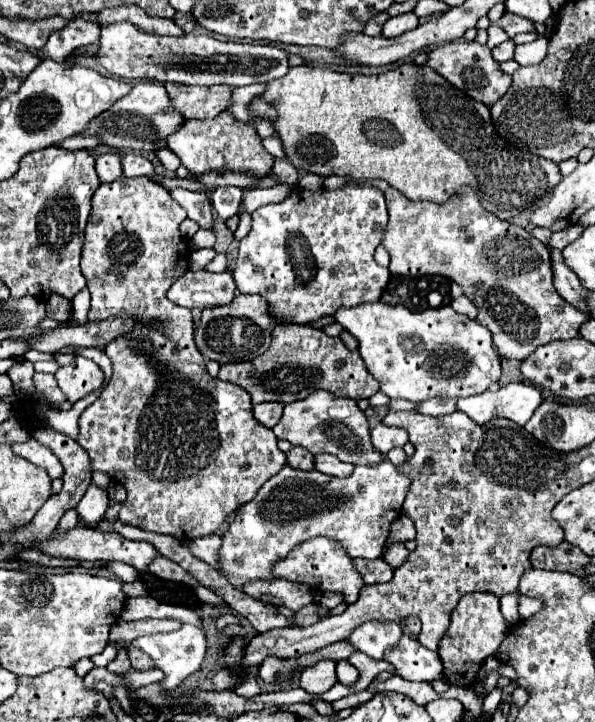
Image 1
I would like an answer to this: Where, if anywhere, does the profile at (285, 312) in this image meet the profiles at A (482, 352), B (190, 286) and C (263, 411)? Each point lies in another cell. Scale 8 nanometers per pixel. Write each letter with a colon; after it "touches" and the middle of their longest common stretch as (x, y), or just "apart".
A: touches (353, 306)
B: touches (234, 281)
C: apart

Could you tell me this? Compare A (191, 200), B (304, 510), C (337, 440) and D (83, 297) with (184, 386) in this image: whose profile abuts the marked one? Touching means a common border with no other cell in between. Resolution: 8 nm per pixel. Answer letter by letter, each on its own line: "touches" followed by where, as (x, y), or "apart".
A: touches (179, 203)
B: touches (262, 485)
C: touches (274, 434)
D: touches (90, 302)

